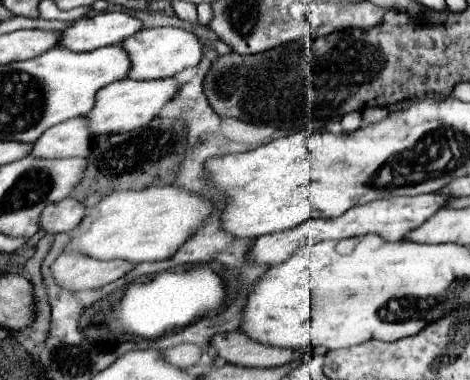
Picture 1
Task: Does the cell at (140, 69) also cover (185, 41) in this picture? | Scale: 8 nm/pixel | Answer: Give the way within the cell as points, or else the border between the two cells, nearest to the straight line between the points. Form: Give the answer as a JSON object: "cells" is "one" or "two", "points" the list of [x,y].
{"cells":"one","points":[[161,47]]}

